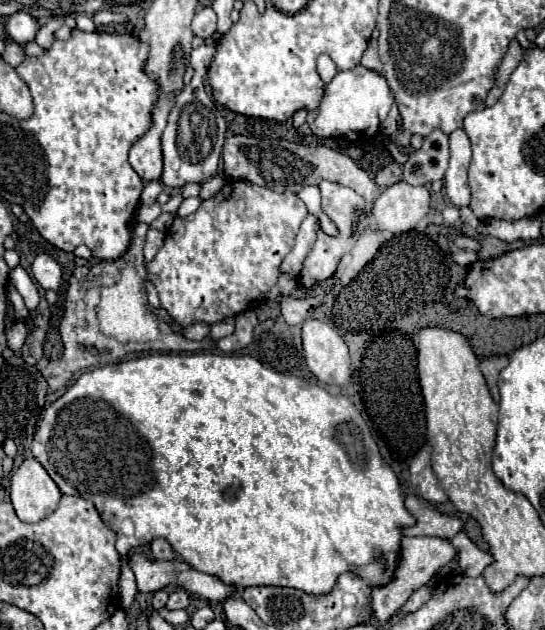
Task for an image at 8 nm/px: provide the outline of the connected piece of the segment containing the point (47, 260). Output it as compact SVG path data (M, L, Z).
M45 253L37 255L33 265L31 265L31 271L33 271L35 281L43 289L59 291L59 287L61 287L61 267L51 255L45 255Z

